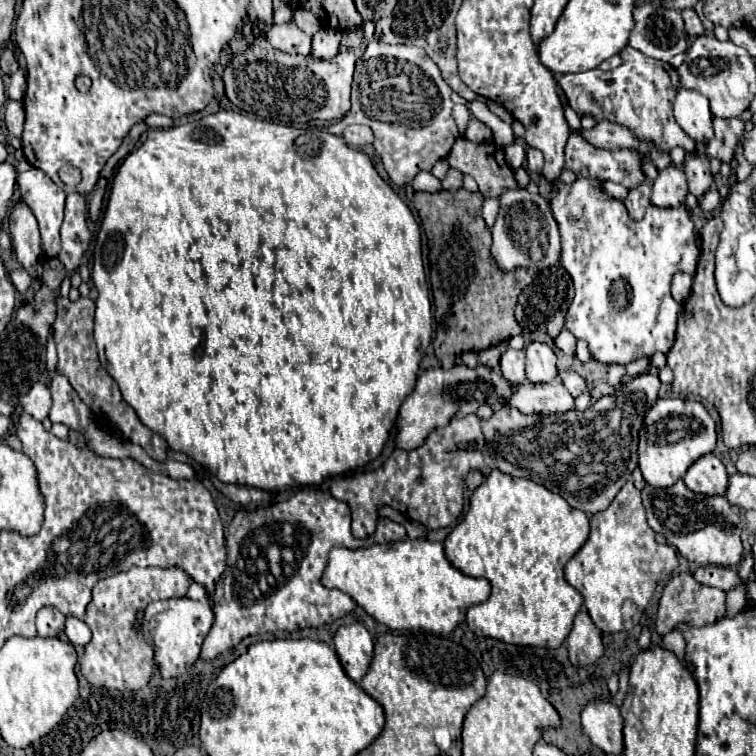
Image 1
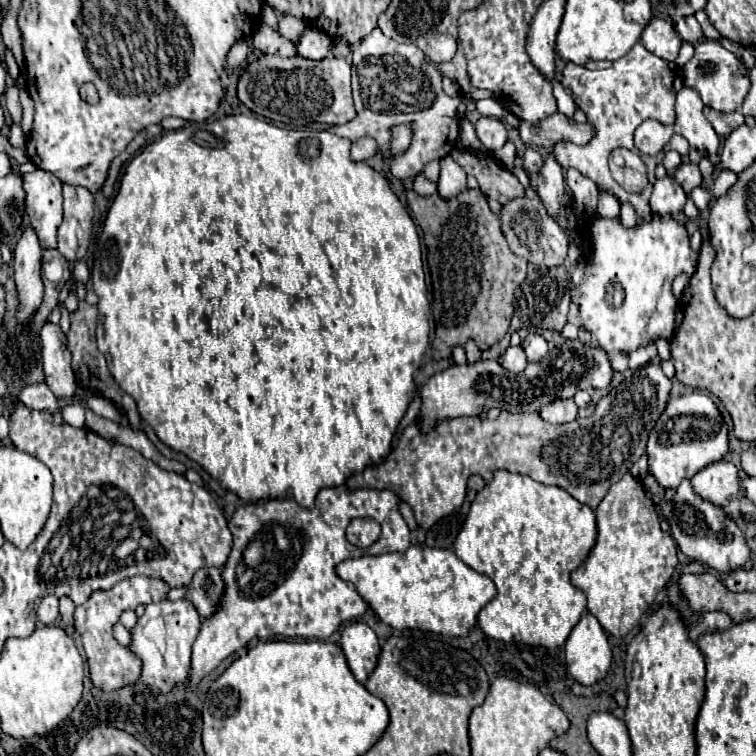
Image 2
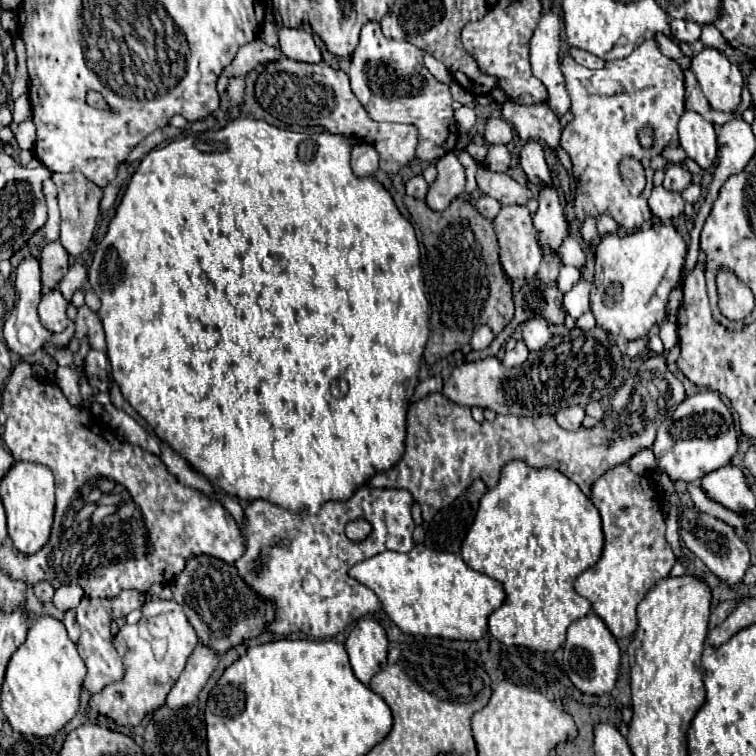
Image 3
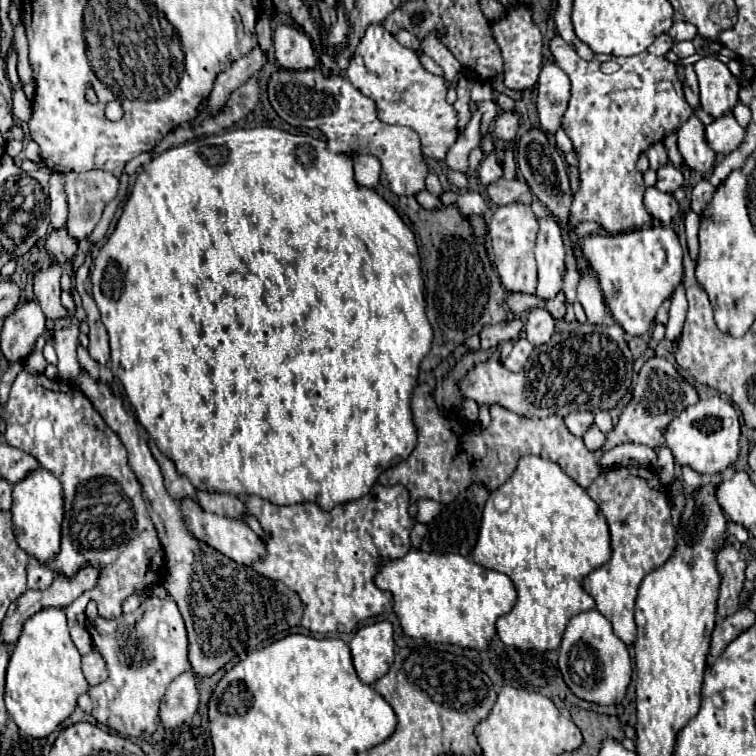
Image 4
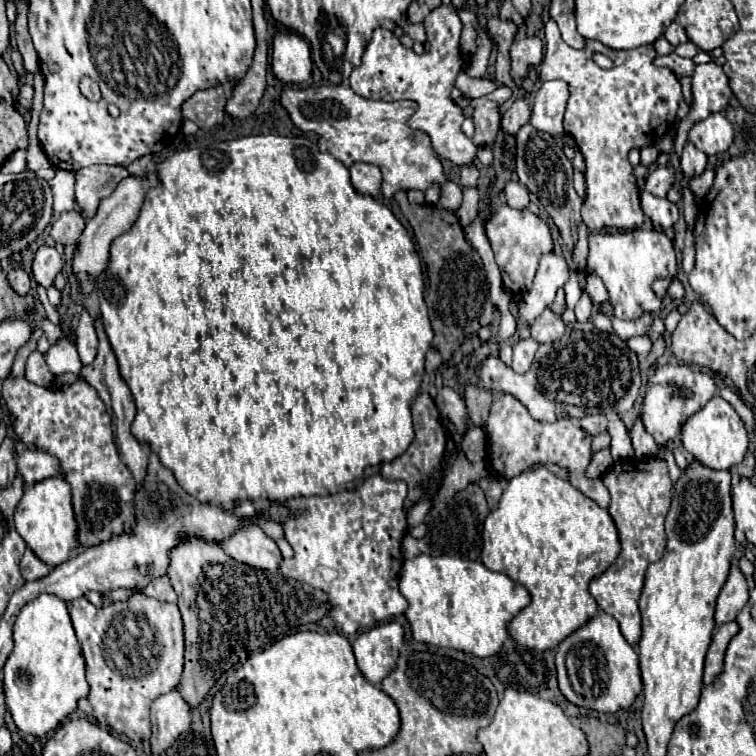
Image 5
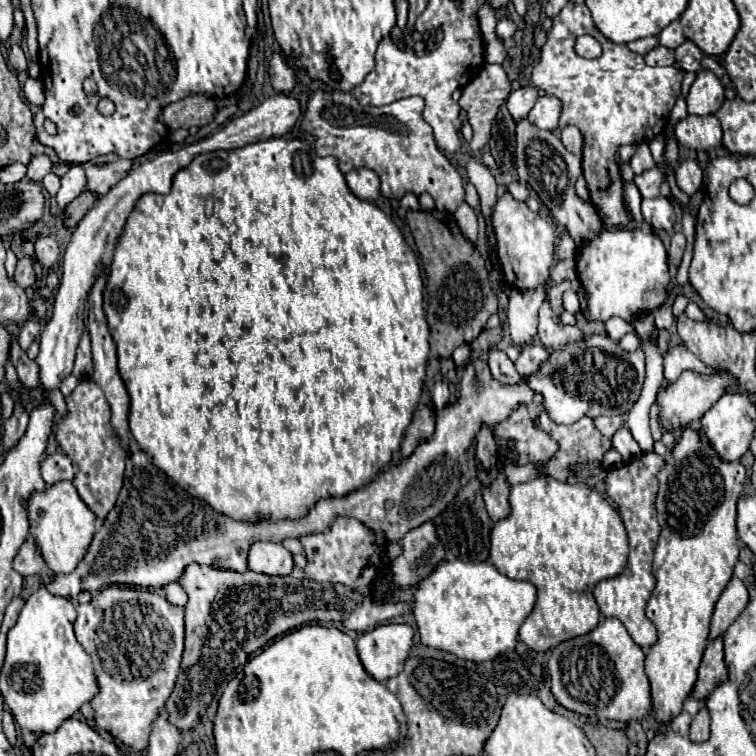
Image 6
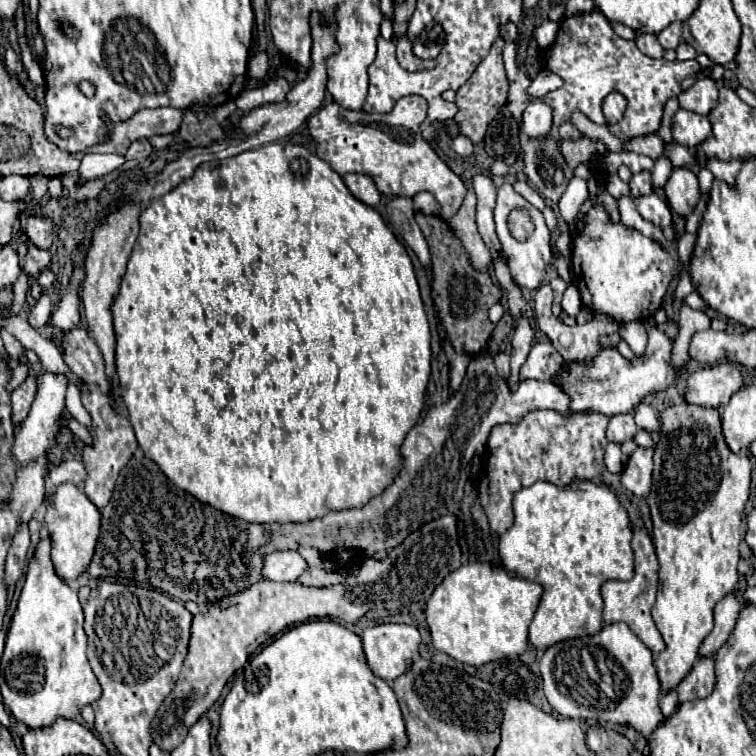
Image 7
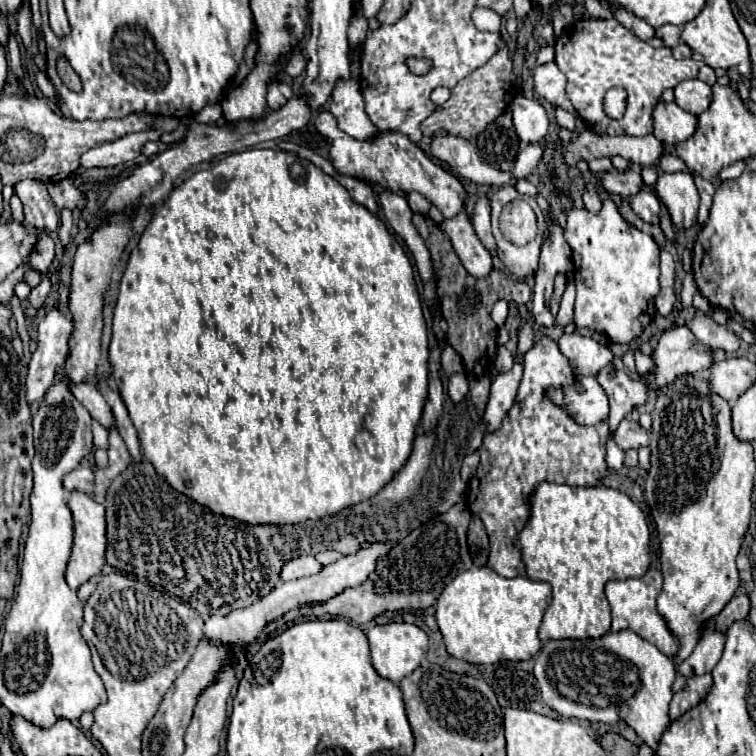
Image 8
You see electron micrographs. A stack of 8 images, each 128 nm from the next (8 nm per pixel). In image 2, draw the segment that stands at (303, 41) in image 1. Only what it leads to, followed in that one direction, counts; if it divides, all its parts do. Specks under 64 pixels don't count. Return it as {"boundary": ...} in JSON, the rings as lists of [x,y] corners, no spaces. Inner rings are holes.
{"boundary":[[[264,22],[258,26],[252,38],[252,46],[264,54],[278,54],[278,56],[296,56],[296,42],[280,36],[276,30],[266,26]]]}

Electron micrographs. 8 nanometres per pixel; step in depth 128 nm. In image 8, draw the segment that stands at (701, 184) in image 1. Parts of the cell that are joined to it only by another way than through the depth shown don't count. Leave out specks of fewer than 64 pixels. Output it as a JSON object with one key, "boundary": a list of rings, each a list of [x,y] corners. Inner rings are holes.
{"boundary":[[[628,168],[626,172],[618,172],[618,170],[606,172],[602,178],[602,184],[610,194],[620,194],[620,196],[636,194],[644,186],[640,172],[632,170],[632,168]]]}

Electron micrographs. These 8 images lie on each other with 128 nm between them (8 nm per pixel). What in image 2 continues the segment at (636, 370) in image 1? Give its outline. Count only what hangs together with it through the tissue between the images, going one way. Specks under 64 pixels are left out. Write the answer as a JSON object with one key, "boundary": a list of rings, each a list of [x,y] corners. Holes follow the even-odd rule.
{"boundary":[[[648,344],[644,348],[638,348],[634,352],[630,352],[630,370],[640,370],[644,366],[648,366],[650,362],[656,360],[656,344]]]}

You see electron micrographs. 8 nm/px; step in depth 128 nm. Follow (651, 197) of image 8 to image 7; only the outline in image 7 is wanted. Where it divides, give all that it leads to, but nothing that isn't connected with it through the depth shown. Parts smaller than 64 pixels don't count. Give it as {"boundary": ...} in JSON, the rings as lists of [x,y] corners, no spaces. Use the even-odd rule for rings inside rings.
{"boundary":[[[617,173],[609,175],[607,186],[609,193],[616,198],[624,194],[629,194],[628,191],[630,191],[628,184],[620,180]],[[656,194],[640,196],[640,198],[636,198],[636,208],[642,214],[642,218],[652,222],[654,226],[658,226],[658,228],[672,226],[670,206],[660,196],[656,196]]]}

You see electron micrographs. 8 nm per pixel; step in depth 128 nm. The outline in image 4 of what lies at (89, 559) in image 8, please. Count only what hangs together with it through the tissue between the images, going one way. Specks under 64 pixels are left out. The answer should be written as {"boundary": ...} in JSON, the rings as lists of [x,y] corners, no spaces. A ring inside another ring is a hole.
{"boundary":[[[44,468],[32,470],[26,478],[12,486],[12,528],[18,546],[40,562],[52,560],[60,548],[60,524],[64,518],[62,488],[56,476]]]}

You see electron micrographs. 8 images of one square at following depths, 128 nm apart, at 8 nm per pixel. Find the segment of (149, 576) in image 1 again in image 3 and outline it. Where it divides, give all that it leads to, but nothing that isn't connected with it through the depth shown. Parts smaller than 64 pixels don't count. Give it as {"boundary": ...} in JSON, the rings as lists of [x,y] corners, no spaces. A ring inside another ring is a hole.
{"boundary":[[[122,590],[118,596],[114,598],[82,598],[82,602],[76,608],[76,622],[80,624],[80,640],[78,640],[78,652],[86,664],[87,673],[84,678],[84,686],[90,694],[100,692],[102,688],[106,688],[108,684],[114,682],[114,678],[124,678],[124,664],[122,658],[112,642],[112,634],[110,634],[110,624],[118,618],[126,618],[128,612],[132,612],[134,608],[142,608],[142,604],[146,602],[146,594],[138,592],[138,590]]]}

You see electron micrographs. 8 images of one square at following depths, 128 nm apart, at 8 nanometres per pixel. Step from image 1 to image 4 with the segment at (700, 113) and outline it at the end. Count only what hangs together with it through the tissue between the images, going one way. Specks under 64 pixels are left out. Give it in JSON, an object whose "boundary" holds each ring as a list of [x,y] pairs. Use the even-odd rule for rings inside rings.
{"boundary":[[[694,114],[678,128],[678,150],[686,164],[700,174],[710,172],[716,162],[716,152],[708,146],[704,132],[704,124]]]}

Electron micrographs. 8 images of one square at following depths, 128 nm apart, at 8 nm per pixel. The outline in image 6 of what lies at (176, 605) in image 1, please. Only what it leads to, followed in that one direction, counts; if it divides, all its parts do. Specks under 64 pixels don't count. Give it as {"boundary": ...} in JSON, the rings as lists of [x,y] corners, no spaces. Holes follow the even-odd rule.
{"boundary":[[[108,586],[100,590],[96,598],[88,604],[74,602],[74,608],[78,612],[74,632],[86,654],[92,658],[98,682],[98,694],[90,700],[90,706],[94,708],[96,726],[134,750],[146,750],[152,716],[156,716],[156,708],[162,708],[166,704],[168,696],[174,690],[176,676],[180,672],[184,650],[184,608],[170,604],[162,594],[120,586]],[[112,644],[134,644],[138,652],[126,652],[126,656],[122,652],[116,654],[108,648]]]}

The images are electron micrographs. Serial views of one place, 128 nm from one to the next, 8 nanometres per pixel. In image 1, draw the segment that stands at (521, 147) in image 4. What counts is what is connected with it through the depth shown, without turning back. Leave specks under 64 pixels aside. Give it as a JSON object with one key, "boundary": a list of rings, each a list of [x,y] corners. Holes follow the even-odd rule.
{"boundary":[[[528,148],[526,152],[526,160],[528,160],[528,170],[530,172],[542,172],[542,166],[544,166],[544,156],[538,148]]]}

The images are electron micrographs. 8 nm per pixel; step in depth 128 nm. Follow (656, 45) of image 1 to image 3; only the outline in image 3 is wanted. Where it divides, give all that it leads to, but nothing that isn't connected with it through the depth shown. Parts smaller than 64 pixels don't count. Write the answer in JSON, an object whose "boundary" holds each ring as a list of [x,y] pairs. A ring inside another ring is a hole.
{"boundary":[[[658,32],[658,34],[654,36],[654,40],[656,40],[656,44],[658,44],[658,48],[660,48],[660,52],[662,52],[664,56],[668,56],[668,58],[672,58],[672,60],[682,58],[682,50],[680,50],[680,46],[678,46],[670,36]]]}

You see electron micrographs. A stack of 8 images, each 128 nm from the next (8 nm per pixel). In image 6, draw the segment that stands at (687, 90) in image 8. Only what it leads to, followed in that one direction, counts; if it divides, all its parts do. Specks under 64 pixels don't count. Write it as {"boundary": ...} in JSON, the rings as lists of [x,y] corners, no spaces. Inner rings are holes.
{"boundary":[[[698,70],[696,80],[690,88],[690,94],[686,98],[688,114],[696,116],[708,116],[720,110],[724,104],[724,86],[720,78],[712,70]]]}

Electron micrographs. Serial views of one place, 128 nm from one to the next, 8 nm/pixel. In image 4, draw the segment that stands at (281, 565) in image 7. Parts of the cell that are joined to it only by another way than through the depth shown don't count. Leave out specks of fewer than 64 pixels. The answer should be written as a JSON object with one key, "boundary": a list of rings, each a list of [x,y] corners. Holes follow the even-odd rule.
{"boundary":[[[182,498],[180,500],[180,510],[182,510],[182,516],[186,520],[186,526],[190,530],[190,534],[216,548],[218,552],[222,552],[224,556],[228,556],[230,560],[238,562],[238,564],[246,564],[250,566],[252,560],[258,560],[260,556],[264,556],[264,542],[260,540],[260,536],[256,536],[242,520],[236,520],[236,518],[228,518],[228,516],[218,516],[218,514],[212,514],[212,512],[206,512],[196,500],[192,498]]]}

